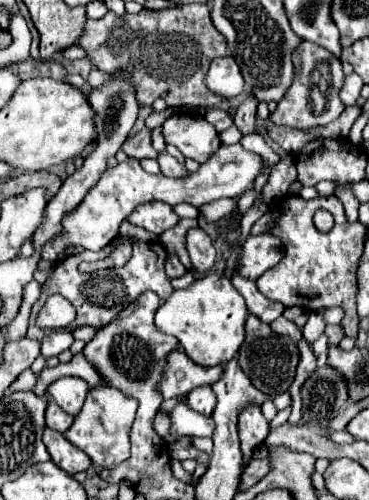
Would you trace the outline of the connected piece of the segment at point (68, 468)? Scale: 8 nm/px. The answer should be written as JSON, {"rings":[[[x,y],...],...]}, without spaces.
{"rings":[[[54,429],[44,431],[44,445],[52,457],[52,461],[64,469],[68,475],[76,475],[80,471],[86,471],[92,463],[84,455],[84,451],[78,451],[78,447],[70,445],[68,439],[62,433],[56,433]]]}

